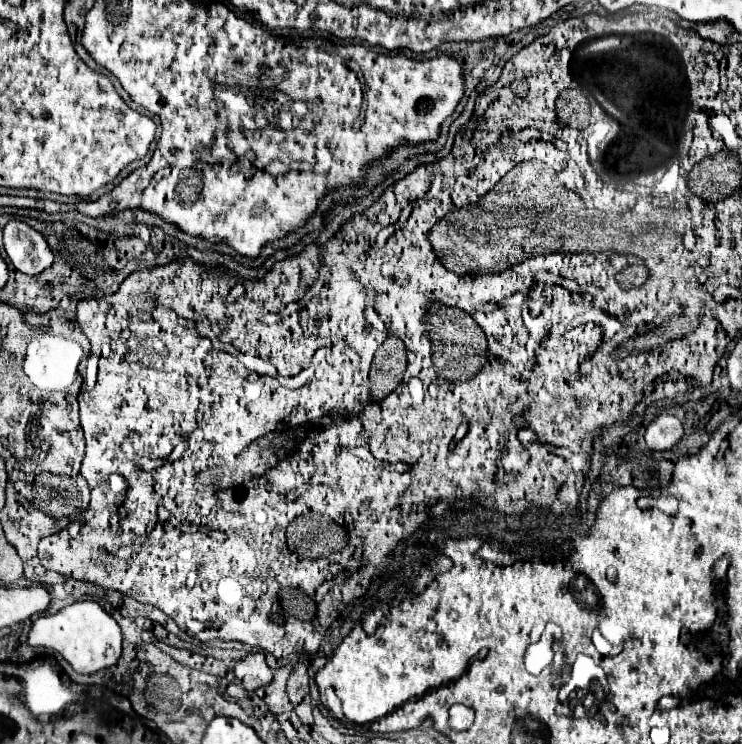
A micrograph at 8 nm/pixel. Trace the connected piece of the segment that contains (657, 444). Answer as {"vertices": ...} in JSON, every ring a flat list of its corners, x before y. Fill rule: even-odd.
{"vertices":[[660,414,648,428,646,428,646,444,650,452,672,450,684,436,682,424,672,414]]}

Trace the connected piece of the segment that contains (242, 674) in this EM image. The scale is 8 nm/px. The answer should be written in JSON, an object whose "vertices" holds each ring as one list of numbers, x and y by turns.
{"vertices":[[262,652,248,654,244,660,234,664,234,674,242,682,246,690,258,690,274,680,274,670,266,664,266,658]]}

